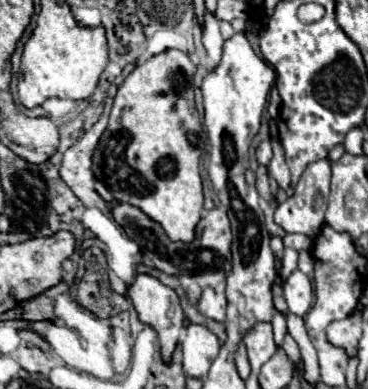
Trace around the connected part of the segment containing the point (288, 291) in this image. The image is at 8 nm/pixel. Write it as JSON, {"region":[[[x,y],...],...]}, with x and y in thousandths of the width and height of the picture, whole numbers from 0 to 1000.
{"region":[[[802,692],[769,728],[774,743],[774,769],[785,784],[785,799],[823,815],[845,784],[851,784],[851,738],[845,722],[829,702],[818,702],[813,692]]]}

